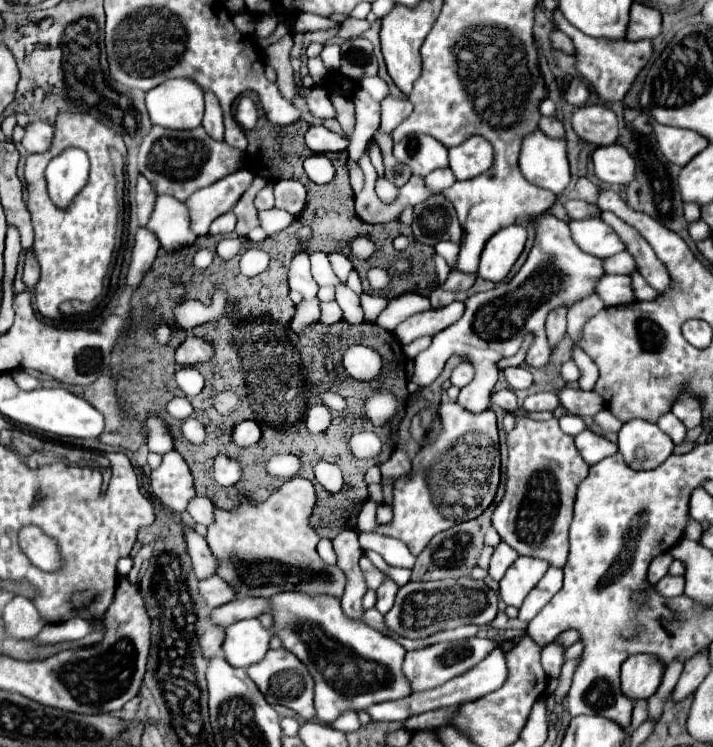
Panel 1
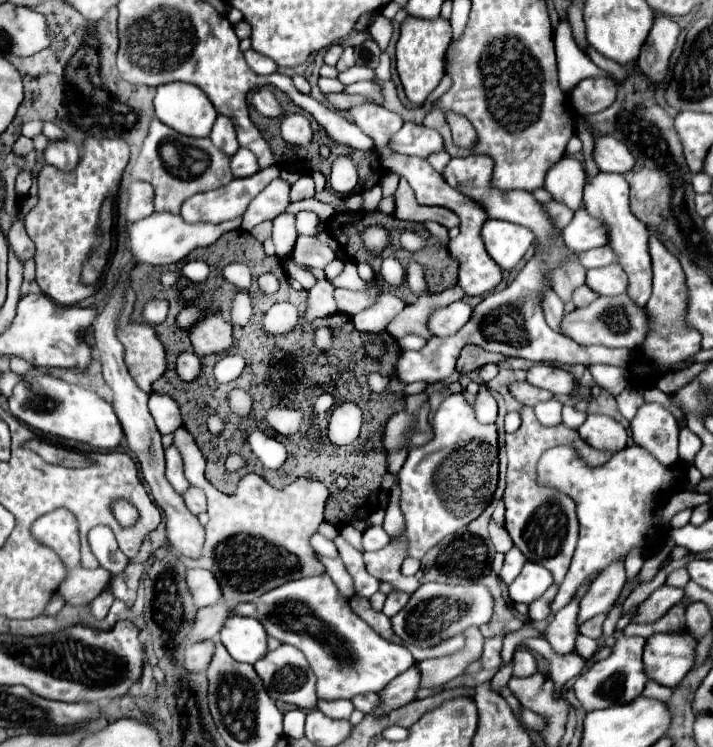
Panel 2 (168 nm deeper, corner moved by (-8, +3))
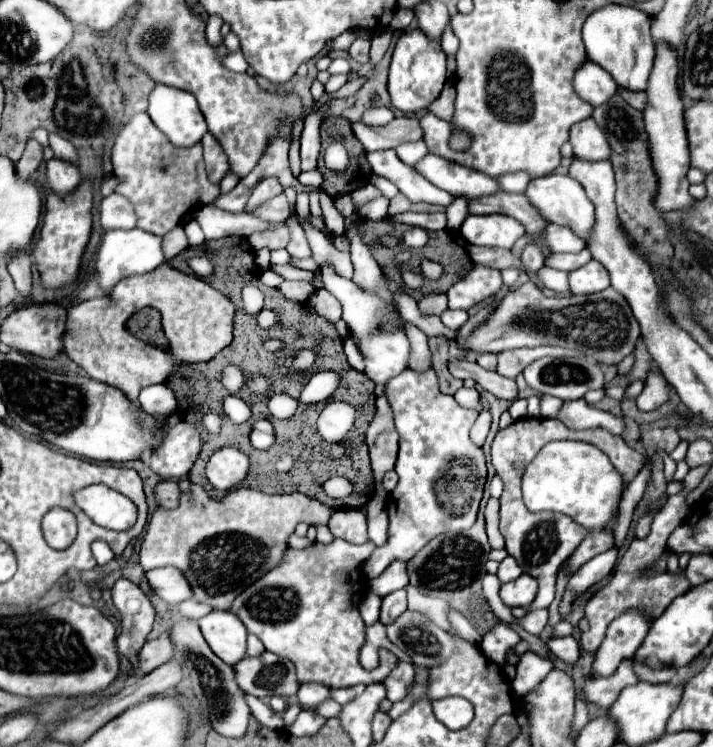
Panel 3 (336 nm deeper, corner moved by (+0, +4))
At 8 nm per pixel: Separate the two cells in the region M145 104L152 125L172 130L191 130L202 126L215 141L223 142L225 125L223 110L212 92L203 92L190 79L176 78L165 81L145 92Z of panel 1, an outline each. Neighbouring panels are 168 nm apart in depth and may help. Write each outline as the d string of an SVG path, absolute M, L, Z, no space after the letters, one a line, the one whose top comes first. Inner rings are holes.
M185 78L170 79L145 92L145 104L152 125L172 130L197 129L205 113L204 92Z
M204 92L205 113L201 126L215 141L223 142L225 125L223 123L223 110L218 98L212 92Z

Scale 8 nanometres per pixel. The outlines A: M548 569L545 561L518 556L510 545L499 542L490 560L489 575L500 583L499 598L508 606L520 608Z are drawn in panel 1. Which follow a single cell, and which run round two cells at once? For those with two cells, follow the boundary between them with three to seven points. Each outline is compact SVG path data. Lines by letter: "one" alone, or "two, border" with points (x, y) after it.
A: two, border (518, 556), (509, 565), (499, 581)

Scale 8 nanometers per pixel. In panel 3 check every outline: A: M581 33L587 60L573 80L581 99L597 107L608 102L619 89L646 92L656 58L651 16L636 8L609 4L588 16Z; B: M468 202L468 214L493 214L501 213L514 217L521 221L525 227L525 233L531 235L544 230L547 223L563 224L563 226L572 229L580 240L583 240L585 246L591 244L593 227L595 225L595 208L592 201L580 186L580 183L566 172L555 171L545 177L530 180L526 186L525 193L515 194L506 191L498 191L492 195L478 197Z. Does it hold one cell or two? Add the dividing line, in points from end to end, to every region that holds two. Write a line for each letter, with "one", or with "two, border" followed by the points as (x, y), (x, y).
A: two, border (587, 60), (589, 59), (603, 68), (619, 88)
B: two, border (522, 195), (533, 208), (547, 222)

